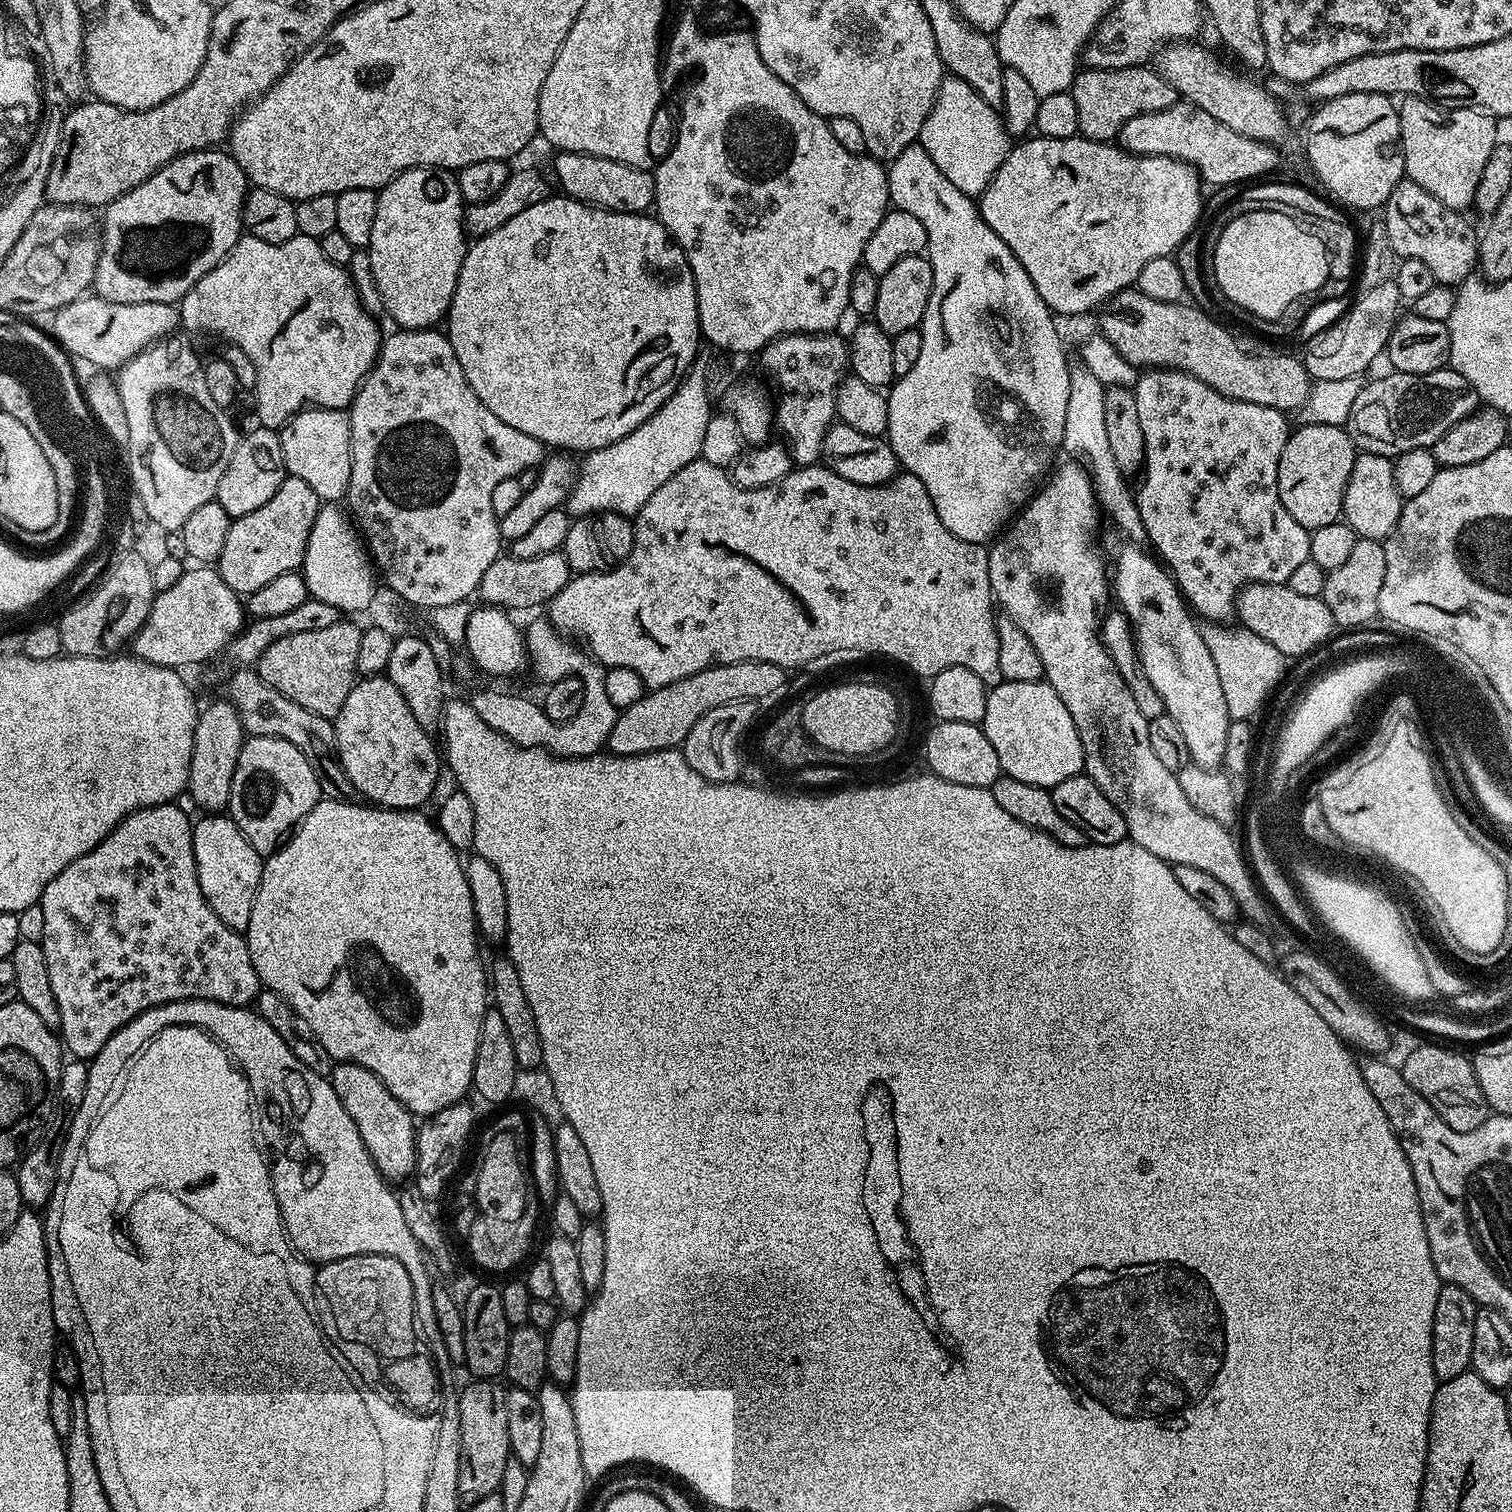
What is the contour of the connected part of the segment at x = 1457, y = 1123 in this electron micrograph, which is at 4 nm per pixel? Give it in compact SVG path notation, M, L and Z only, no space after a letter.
M1428 1043L1432 1044L1424 1044L1421 1048L1414 1049L1405 1058L1404 1064L1402 1063L1406 1082L1414 1090L1418 1090L1418 1094L1422 1094L1422 1098L1426 1098L1430 1106L1434 1106L1434 1110L1448 1123L1450 1130L1469 1132L1484 1128L1488 1116L1490 1117L1490 1109L1486 1102L1486 1094L1482 1094L1482 1086L1478 1086L1471 1059L1467 1055L1464 1057L1460 1052L1439 1048L1436 1045L1439 1043Z

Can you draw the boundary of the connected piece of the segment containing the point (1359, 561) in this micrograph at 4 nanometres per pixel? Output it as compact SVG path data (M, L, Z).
M1379 540L1354 542L1354 551L1338 570L1327 573L1324 578L1323 600L1330 606L1333 625L1340 630L1360 630L1372 619L1380 616L1382 582L1386 582L1386 550Z

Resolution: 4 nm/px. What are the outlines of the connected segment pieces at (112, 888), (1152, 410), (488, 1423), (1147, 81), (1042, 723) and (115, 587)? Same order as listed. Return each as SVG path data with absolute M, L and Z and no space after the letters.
M176 802L159 804L130 814L101 844L94 846L94 850L70 862L70 866L66 866L66 870L62 870L62 874L58 874L58 878L54 878L54 882L50 882L50 886L46 886L46 890L40 895L39 904L46 921L42 943L46 954L46 970L50 974L50 986L54 989L54 1002L58 1002L58 1032L62 1037L63 1047L67 1051L69 1048L75 1059L91 1062L98 1050L102 1050L102 1046L106 1046L106 1042L110 1042L110 1038L114 1038L114 1034L118 1034L118 1030L122 1030L126 1022L138 1018L138 1014L151 1008L179 1000L213 1000L219 1004L242 1008L251 1005L262 991L260 979L254 970L254 962L250 962L247 939L230 926L226 926L226 922L222 922L222 918L218 918L218 914L210 910L202 894L202 886L198 886L198 870L194 862L192 841L193 821L188 820L187 814L178 805Z
M1150 368L1141 371L1139 375L1135 377L1134 391L1136 394L1136 401L1138 402L1138 423L1142 428L1142 438L1144 439L1144 462L1142 465L1142 477L1144 476L1144 481L1141 482L1140 489L1135 489L1134 497L1138 508L1138 514L1142 520L1142 526L1148 535L1147 543L1149 545L1153 544L1153 546L1156 547L1156 550L1154 550L1155 555L1166 565L1167 571L1175 581L1175 584L1179 589L1181 596L1186 601L1188 608L1191 609L1197 617L1199 617L1199 615L1205 616L1205 621L1208 622L1227 621L1224 619L1226 619L1227 616L1230 616L1230 606L1235 605L1236 594L1241 588L1244 587L1245 584L1287 584L1290 574L1294 574L1295 568L1297 568L1300 563L1309 560L1309 529L1303 528L1303 526L1301 526L1298 522L1294 522L1294 518L1290 518L1290 513L1286 511L1286 506L1282 506L1282 498L1278 498L1278 458L1282 454L1282 450L1286 446L1286 442L1288 441L1288 437L1290 435L1290 427L1288 428L1289 417L1285 415L1285 413L1274 410L1270 406L1258 406L1254 402L1238 402L1234 398L1226 398L1222 394L1218 394L1218 390L1214 390L1210 386L1206 386L1206 382L1202 382L1198 378L1191 376L1189 372L1178 372L1167 368Z
M473 1379L459 1389L458 1422L462 1426L462 1462L458 1470L460 1503L467 1506L481 1496L500 1491L502 1474L510 1457L510 1430L506 1426L506 1388L495 1379Z
M1152 66L1080 70L1070 91L1074 106L1078 106L1079 135L1101 142L1115 141L1130 118L1138 118L1138 114L1150 114L1154 110L1166 110L1166 106L1178 100L1174 86L1162 79Z
M1043 679L1034 682L1005 680L995 685L988 693L982 727L986 738L990 738L990 746L994 746L998 754L1003 775L1018 778L1018 782L1030 782L1050 790L1058 782L1066 782L1066 778L1084 772L1084 751L1074 726L1074 718L1070 718L1070 710L1066 710L1062 698L1058 698L1058 694Z
M139 551L116 554L104 568L100 581L84 592L58 620L62 646L69 656L103 656L119 653L146 622L156 599L152 564Z

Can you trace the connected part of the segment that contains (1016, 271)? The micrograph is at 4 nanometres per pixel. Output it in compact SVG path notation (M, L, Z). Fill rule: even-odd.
M918 142L906 146L906 150L898 154L898 158L890 161L886 171L891 207L897 212L914 214L914 218L918 218L918 222L926 226L926 238L928 239L926 255L934 270L934 286L930 290L930 302L926 306L924 323L919 327L920 337L922 337L922 354L918 354L918 362L914 362L914 370L910 370L910 374L899 377L886 392L888 397L886 439L888 445L894 450L897 465L904 472L914 474L914 478L918 478L918 482L926 486L926 494L930 494L934 502L934 510L938 510L938 518L942 518L942 526L946 526L950 534L966 542L987 545L1032 499L1033 489L1045 479L1046 473L1053 467L1052 455L1056 451L1058 453L1061 451L1066 426L1066 405L1070 399L1072 368L1070 363L1068 364L1067 354L1064 353L1060 332L1056 329L1055 322L1052 321L1055 320L1054 313L1046 306L1046 302L1042 302L1030 274L1026 274L1014 250L1010 250L1010 246L1006 246L1006 242L1002 242L1002 238L998 238L998 234L994 234L994 230L986 226L977 201L971 196L962 194L962 190L958 190L958 186L954 186L954 182L950 182L946 174L942 174L942 170L938 170L938 165L934 163L934 158L930 158L930 154L926 154L926 150Z

